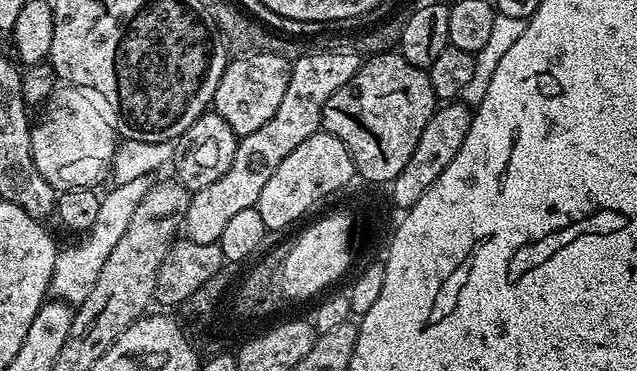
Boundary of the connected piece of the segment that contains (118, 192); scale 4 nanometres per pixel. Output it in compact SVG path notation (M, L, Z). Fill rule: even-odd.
M139 176L135 180L116 183L105 194L101 207L96 207L95 217L91 222L91 229L88 231L86 240L82 246L69 246L58 249L57 259L53 275L49 281L49 288L52 297L57 300L64 300L69 304L79 304L91 296L91 288L95 288L95 280L99 280L99 272L103 272L103 264L107 264L107 256L111 256L115 244L119 244L123 232L127 232L127 224L131 224L131 215L135 208L139 208L139 200L147 196L151 185L150 176Z

